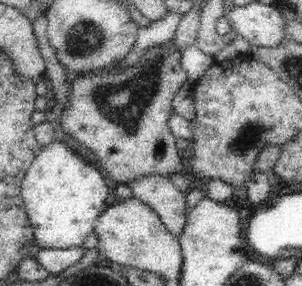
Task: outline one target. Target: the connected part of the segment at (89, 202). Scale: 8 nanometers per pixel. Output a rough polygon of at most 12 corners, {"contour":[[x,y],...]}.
{"contour":[[60,140],[22,182],[41,249],[72,249],[94,232],[112,190]]}

